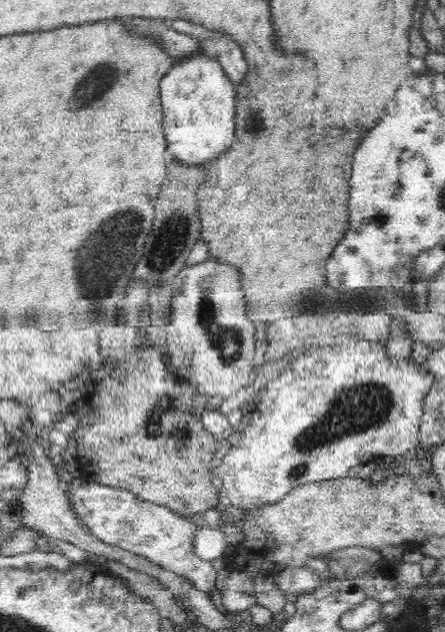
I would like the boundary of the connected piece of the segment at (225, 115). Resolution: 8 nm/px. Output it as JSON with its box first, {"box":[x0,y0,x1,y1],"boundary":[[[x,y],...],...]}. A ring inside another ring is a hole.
{"box":[160,49,236,168],"boundary":[[[206,49],[201,54],[178,61],[161,80],[160,93],[167,150],[177,162],[187,164],[187,166],[206,168],[233,146],[236,131],[236,87],[227,78],[223,67],[216,61],[212,49],[210,51]]]}

